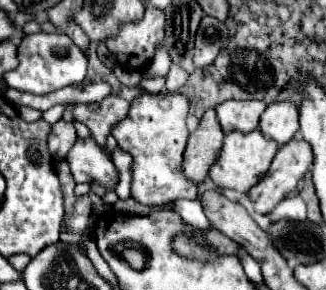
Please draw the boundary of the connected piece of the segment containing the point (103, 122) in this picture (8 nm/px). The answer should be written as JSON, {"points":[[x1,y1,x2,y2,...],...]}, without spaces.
{"points":[[109,95,109,97,105,97,103,101,97,103,97,109,91,109,89,103,75,105,75,109,73,109,73,119,85,123,85,125,91,129,95,143,99,143,99,145,103,147,103,145,105,145,105,137,109,135,109,129,111,129,117,121,121,121,123,117,127,117,129,105,131,105,131,103,125,101,123,97,119,97,119,95]]}

